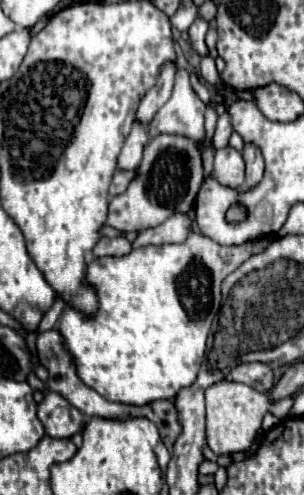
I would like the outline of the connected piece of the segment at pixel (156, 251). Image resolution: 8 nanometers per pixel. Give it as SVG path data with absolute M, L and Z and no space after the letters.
M191 232L189 238L183 244L165 244L165 246L143 246L143 248L133 248L129 254L125 256L103 256L103 258L95 258L91 264L87 264L87 272L85 272L85 282L89 286L95 288L97 292L97 302L99 308L95 310L95 314L83 314L77 308L65 308L63 314L59 316L59 332L63 336L63 346L65 350L71 354L73 364L77 368L79 378L91 386L93 390L97 390L101 396L109 398L109 400L117 400L123 404L149 404L151 400L169 400L175 398L177 392L181 388L187 388L189 384L193 384L193 380L197 378L203 354L205 354L205 342L207 342L207 334L211 330L211 322L215 318L215 314L219 312L219 302L221 302L221 282L233 272L237 270L249 256L263 252L267 246L271 244L271 238L263 238L263 240L255 240L255 242L247 242L241 246L221 246L217 242L213 242L211 238L203 236L203 234L195 234Z

